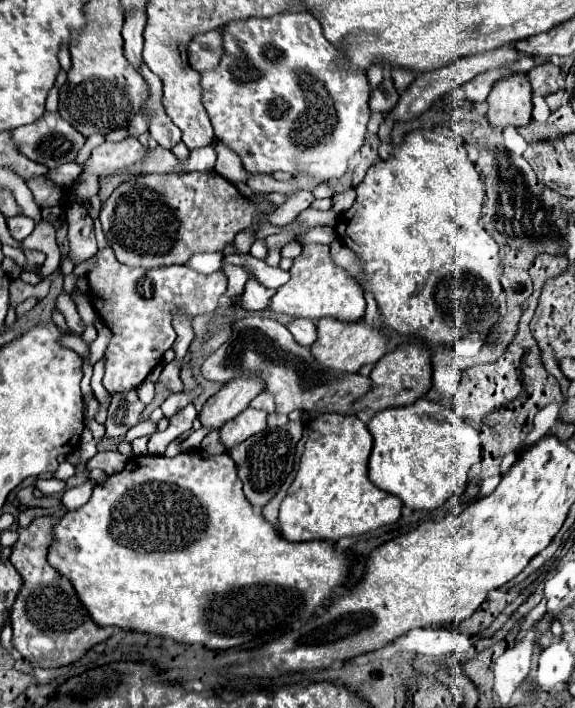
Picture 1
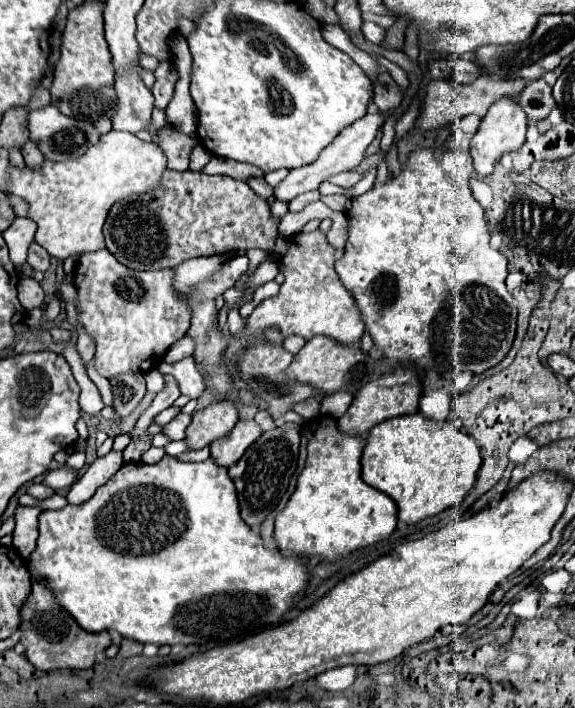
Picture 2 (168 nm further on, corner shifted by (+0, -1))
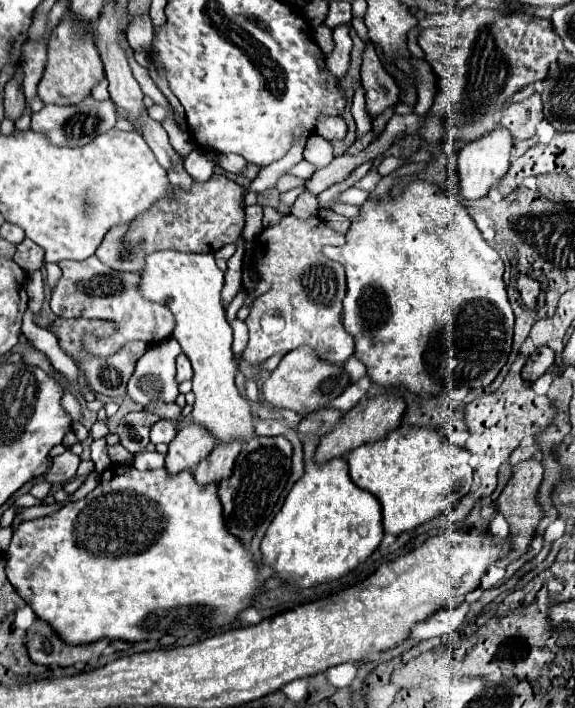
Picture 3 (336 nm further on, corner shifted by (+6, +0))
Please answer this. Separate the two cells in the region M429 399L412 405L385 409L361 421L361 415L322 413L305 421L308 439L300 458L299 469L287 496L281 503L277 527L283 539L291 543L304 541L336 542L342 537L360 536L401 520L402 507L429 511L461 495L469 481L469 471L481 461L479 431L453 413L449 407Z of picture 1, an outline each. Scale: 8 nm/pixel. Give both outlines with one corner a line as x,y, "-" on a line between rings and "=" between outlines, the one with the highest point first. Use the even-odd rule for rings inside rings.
418,399
412,405
385,409
367,419
367,428
373,436
371,455
368,459
367,476
376,487
396,495
403,506
415,511
429,511
444,505
448,499
461,495
469,481
469,471
481,461
479,431
453,413
449,407
429,399
=
322,413
314,419
305,421
309,433
305,450
301,455
295,480
290,485
278,514
277,529
283,539
291,543
314,540
334,543
342,537
360,536
401,520
401,509
404,507
401,499
376,487
367,476
373,436
366,426
367,421
361,419
361,415

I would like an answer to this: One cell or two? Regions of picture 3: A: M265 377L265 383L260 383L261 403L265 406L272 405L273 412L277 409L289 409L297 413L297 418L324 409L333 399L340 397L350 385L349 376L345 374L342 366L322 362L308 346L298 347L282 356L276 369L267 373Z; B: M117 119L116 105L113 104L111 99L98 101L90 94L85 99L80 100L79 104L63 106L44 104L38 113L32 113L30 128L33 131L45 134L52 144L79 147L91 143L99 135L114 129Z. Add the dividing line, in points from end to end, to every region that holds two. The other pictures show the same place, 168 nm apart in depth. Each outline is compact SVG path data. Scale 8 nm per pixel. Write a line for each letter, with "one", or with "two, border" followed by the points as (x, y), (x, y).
A: one
B: one

